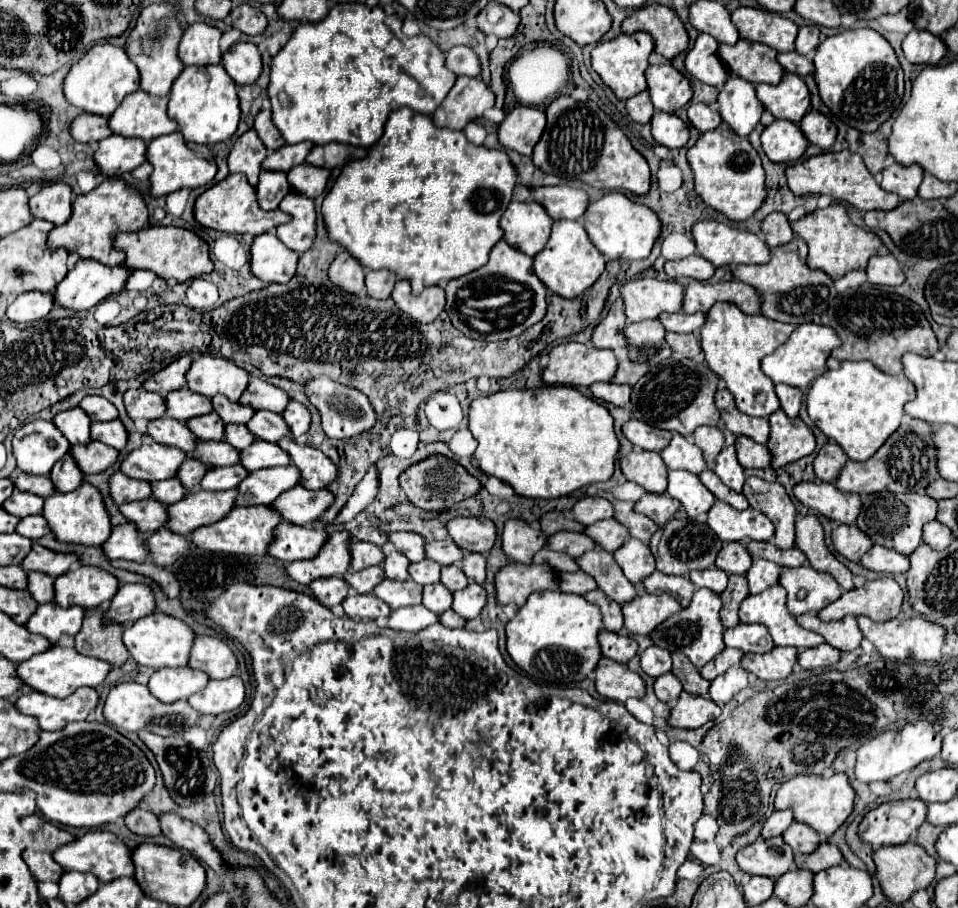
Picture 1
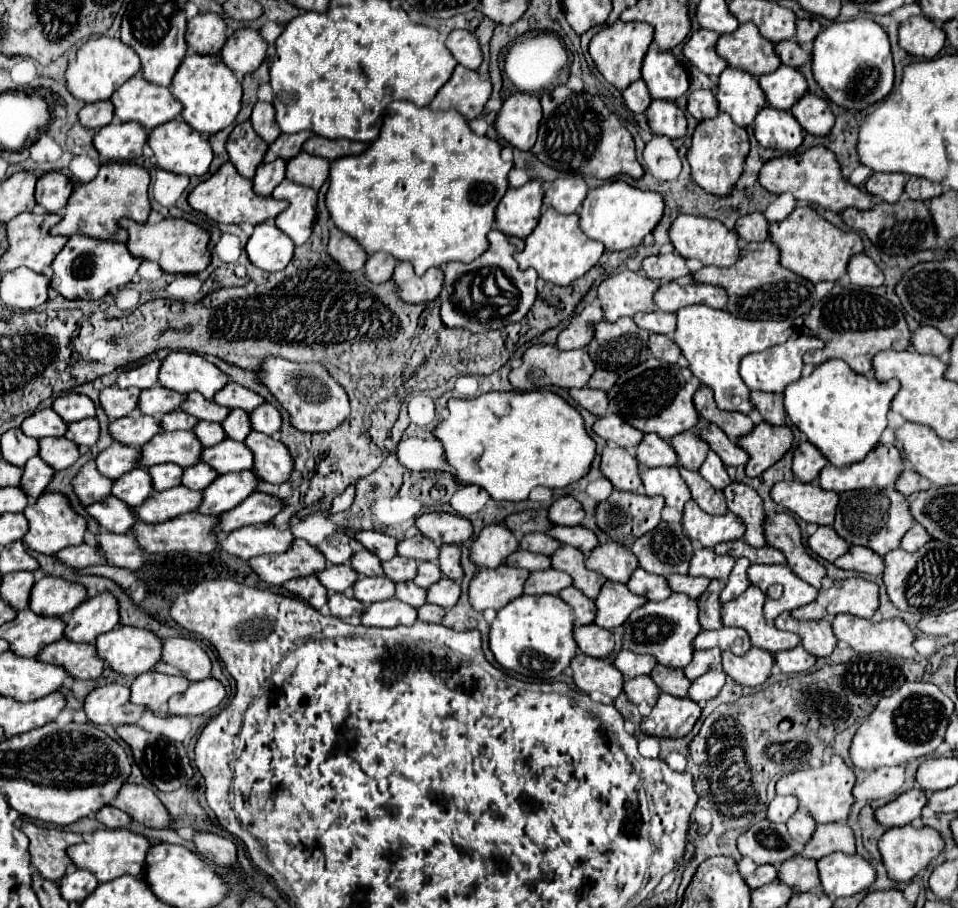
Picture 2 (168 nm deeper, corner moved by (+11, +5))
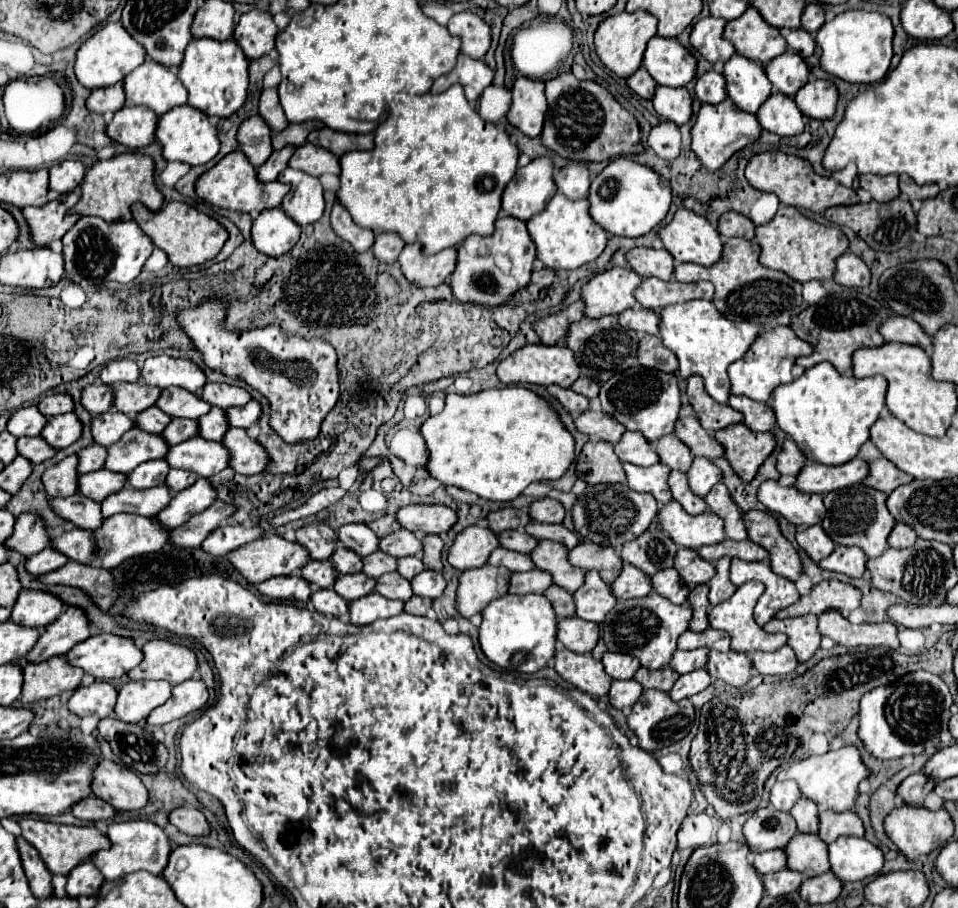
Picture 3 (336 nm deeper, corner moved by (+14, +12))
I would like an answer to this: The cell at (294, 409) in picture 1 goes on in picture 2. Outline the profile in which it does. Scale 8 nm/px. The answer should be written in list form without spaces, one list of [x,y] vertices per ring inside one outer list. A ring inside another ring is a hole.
[[[271,403],[259,405],[255,411],[251,411],[251,421],[255,431],[261,431],[265,435],[273,435],[281,429],[281,413]]]

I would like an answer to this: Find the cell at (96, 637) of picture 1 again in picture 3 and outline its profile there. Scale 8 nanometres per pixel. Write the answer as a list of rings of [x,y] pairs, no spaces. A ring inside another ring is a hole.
[[[66,656],[50,658],[42,662],[42,666],[24,666],[22,674],[24,674],[24,686],[20,702],[24,706],[32,706],[38,700],[58,696],[66,690],[76,690],[84,676],[82,670],[66,666]]]

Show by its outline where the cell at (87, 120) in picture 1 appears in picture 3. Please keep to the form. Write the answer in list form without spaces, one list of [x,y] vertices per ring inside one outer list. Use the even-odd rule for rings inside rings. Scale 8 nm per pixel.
[[[118,82],[114,86],[106,86],[106,88],[98,88],[90,94],[88,98],[88,106],[90,110],[98,112],[98,114],[106,114],[106,112],[116,112],[126,104],[126,94],[124,94],[124,84]]]

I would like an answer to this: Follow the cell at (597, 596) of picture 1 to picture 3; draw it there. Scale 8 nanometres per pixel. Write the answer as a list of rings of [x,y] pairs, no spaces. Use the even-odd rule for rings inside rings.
[[[552,584],[544,592],[544,596],[550,600],[556,618],[566,618],[566,616],[574,614],[574,600],[572,600],[572,594],[568,594],[566,590],[562,590],[562,588],[558,588],[558,586]]]

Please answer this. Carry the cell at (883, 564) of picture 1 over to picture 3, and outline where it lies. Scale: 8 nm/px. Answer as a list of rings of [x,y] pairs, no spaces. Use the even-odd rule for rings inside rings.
[[[836,546],[832,554],[818,562],[822,570],[830,570],[836,574],[846,574],[850,578],[860,578],[866,570],[866,556],[856,546]]]

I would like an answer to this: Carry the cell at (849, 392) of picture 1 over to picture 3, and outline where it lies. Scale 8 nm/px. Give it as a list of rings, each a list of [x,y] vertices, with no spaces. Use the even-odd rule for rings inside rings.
[[[822,362],[808,368],[798,380],[774,388],[770,406],[774,410],[776,424],[796,442],[808,460],[840,466],[852,460],[860,446],[868,440],[870,426],[884,408],[884,394],[886,380],[882,376],[858,380],[842,376],[834,370],[834,366]]]

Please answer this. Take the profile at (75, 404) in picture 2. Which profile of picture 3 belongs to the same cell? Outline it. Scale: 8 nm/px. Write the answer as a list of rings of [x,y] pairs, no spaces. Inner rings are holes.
[[[48,394],[46,398],[42,398],[36,406],[40,410],[40,414],[48,416],[58,416],[58,414],[66,414],[74,410],[72,398],[68,394]]]

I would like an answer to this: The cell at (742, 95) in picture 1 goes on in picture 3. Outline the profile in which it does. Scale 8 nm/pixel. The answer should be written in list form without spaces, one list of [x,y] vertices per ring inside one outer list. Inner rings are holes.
[[[740,54],[724,64],[724,76],[728,82],[728,96],[740,110],[756,114],[772,94],[772,82],[768,80],[764,66]]]

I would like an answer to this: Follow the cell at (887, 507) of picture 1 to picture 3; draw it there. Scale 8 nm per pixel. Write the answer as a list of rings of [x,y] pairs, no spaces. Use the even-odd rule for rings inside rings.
[[[850,486],[842,490],[834,490],[824,496],[826,516],[822,520],[824,532],[842,546],[858,546],[864,550],[866,558],[878,558],[888,548],[888,534],[894,528],[894,518],[890,518],[890,512],[886,510],[886,494],[880,490],[874,490],[870,486]]]

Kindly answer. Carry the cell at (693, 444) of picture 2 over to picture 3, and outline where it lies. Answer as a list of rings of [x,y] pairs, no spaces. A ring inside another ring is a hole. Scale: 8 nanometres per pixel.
[[[672,434],[662,436],[654,444],[654,450],[656,450],[660,462],[666,464],[672,470],[688,472],[690,466],[692,466],[692,454],[690,454],[690,450],[686,450],[686,446],[682,446],[682,442],[678,442],[678,438],[674,438]]]

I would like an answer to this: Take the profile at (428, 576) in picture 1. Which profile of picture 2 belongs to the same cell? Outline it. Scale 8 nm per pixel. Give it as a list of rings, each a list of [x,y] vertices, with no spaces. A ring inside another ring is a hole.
[[[397,555],[397,557],[393,557],[393,559],[383,563],[383,571],[395,583],[399,583],[399,581],[413,581],[415,575],[417,575],[417,561]]]

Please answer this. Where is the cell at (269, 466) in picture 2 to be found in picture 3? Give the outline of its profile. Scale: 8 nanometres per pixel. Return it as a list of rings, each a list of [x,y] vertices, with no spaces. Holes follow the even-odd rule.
[[[228,428],[224,438],[222,438],[222,446],[226,446],[226,450],[230,452],[230,468],[238,474],[260,474],[260,470],[266,468],[266,450],[262,450],[262,446],[258,446],[258,442],[254,442],[252,438],[246,436],[244,428]]]

